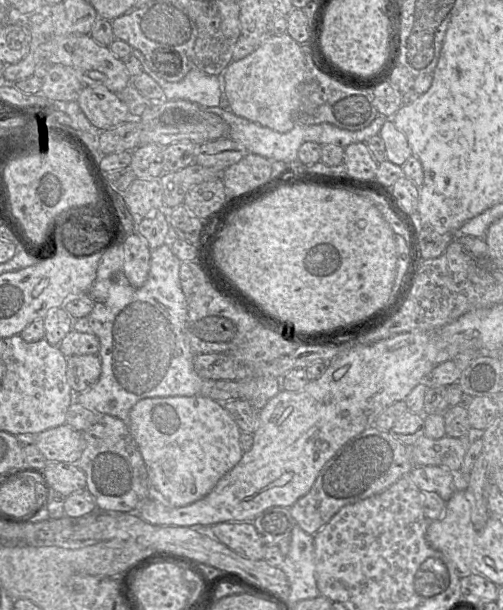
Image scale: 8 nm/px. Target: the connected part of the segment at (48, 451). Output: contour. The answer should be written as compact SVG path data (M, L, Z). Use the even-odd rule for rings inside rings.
M64 424L37 434L34 444L48 462L77 464L83 452L83 434Z

